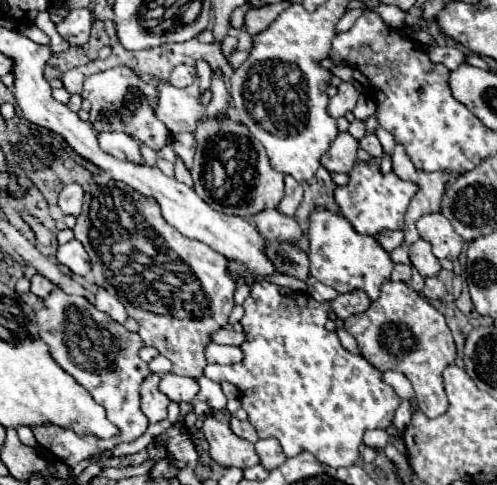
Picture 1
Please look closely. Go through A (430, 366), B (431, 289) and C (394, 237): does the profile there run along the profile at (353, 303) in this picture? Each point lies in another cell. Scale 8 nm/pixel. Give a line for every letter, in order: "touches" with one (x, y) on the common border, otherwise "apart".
A: touches (359, 312)
B: apart
C: apart

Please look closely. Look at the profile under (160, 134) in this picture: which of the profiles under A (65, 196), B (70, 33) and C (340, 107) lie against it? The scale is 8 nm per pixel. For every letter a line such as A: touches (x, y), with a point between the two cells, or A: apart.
A: apart
B: apart
C: apart

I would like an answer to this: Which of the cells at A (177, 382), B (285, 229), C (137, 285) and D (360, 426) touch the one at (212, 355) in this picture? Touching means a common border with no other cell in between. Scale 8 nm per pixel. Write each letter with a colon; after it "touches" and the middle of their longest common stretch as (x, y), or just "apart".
A: apart
B: apart
C: touches (204, 353)
D: touches (230, 364)

